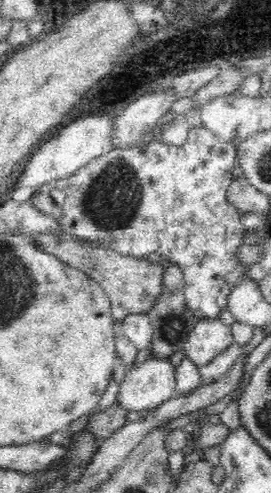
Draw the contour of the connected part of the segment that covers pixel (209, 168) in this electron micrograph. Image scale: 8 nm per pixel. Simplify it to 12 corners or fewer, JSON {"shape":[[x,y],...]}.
{"shape":[[204,126],[30,198],[66,234],[182,269],[219,319],[248,279],[237,147]]}

